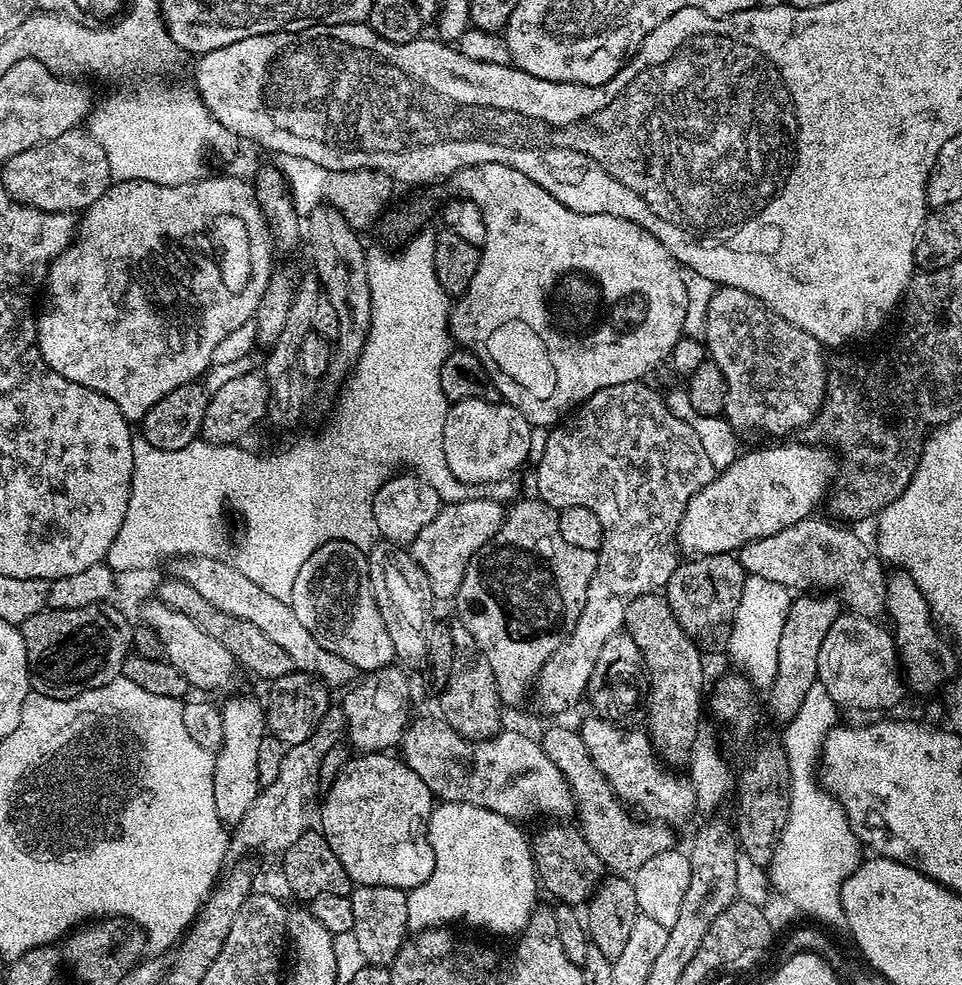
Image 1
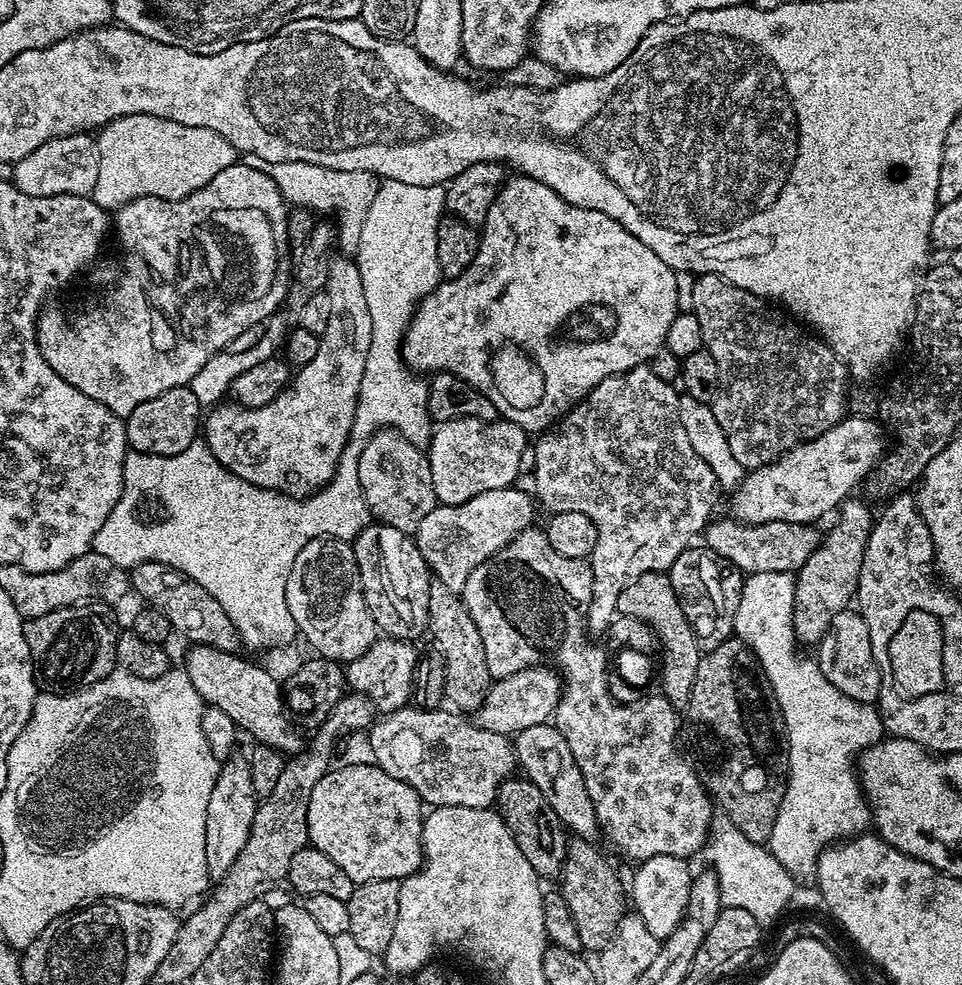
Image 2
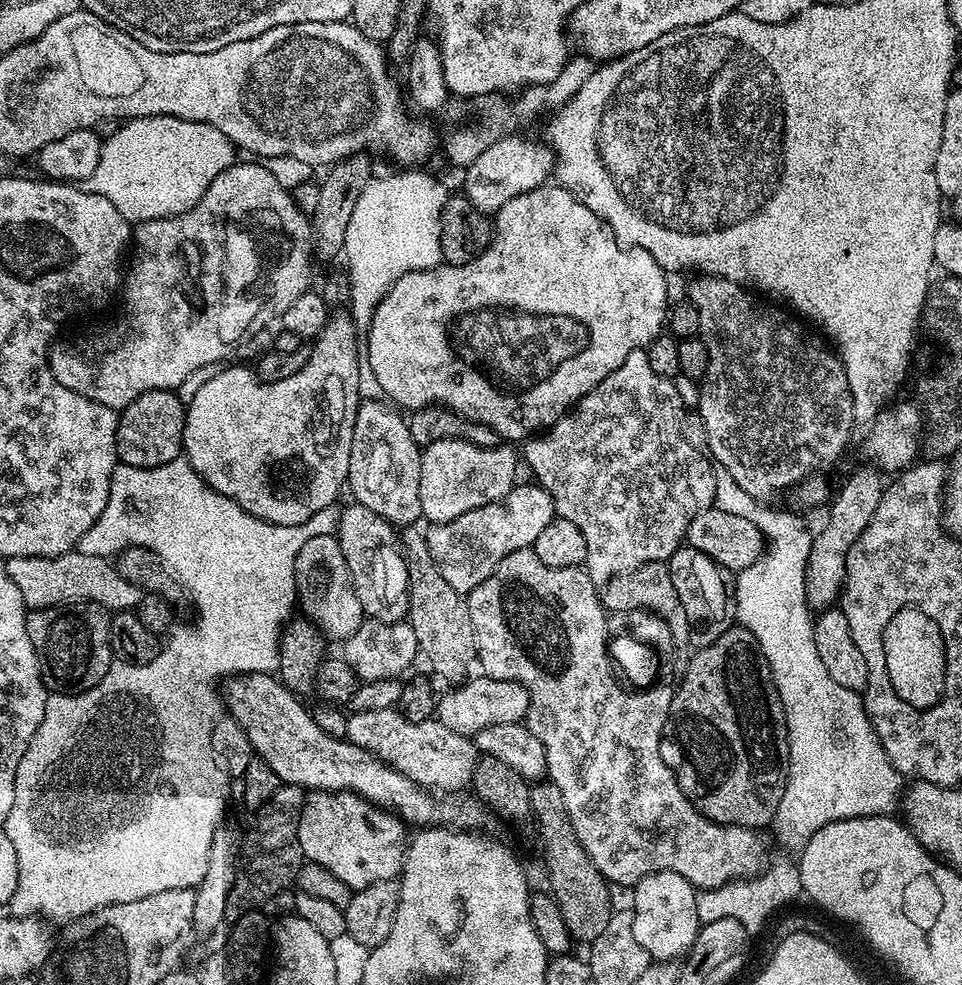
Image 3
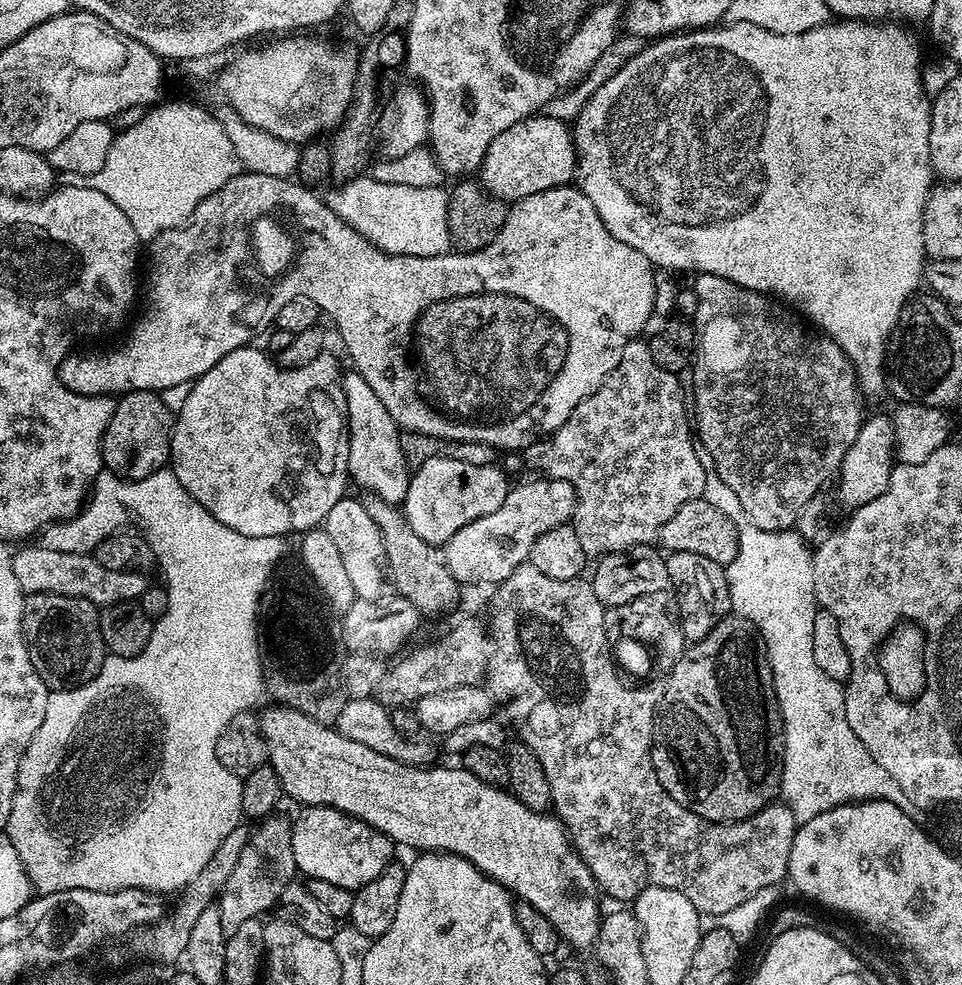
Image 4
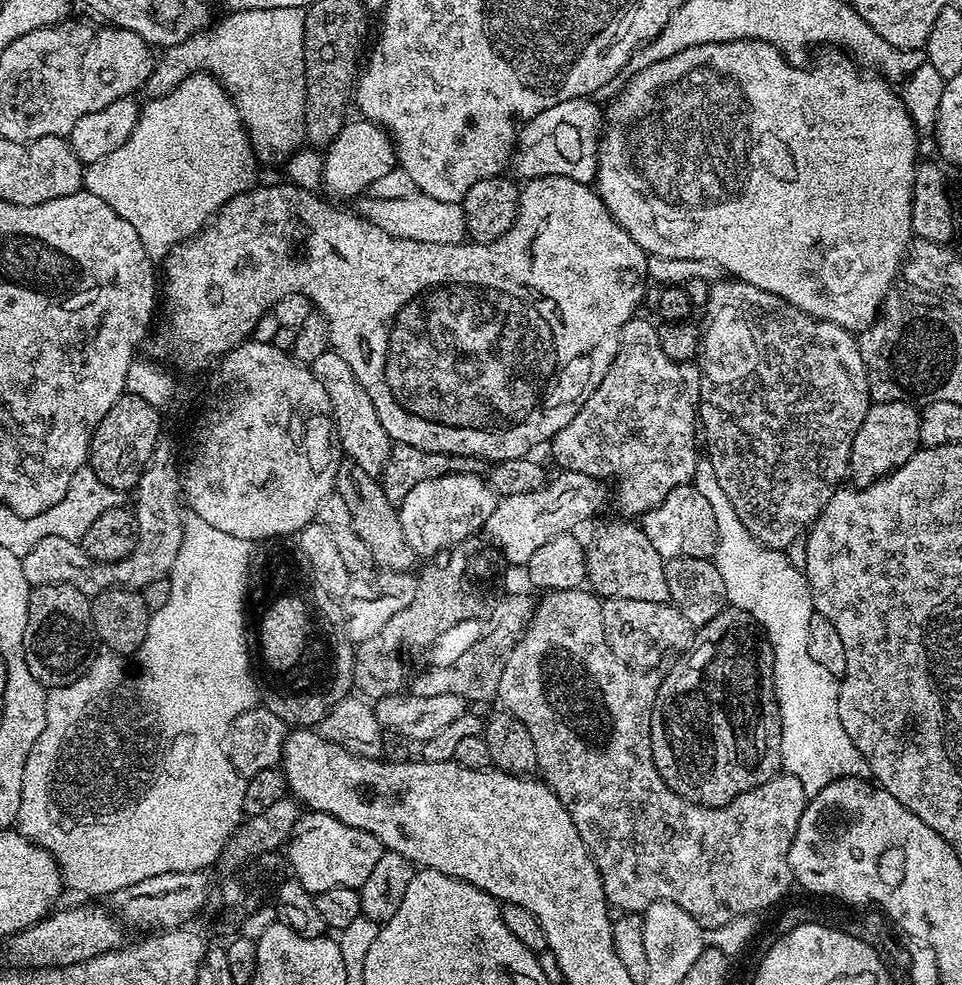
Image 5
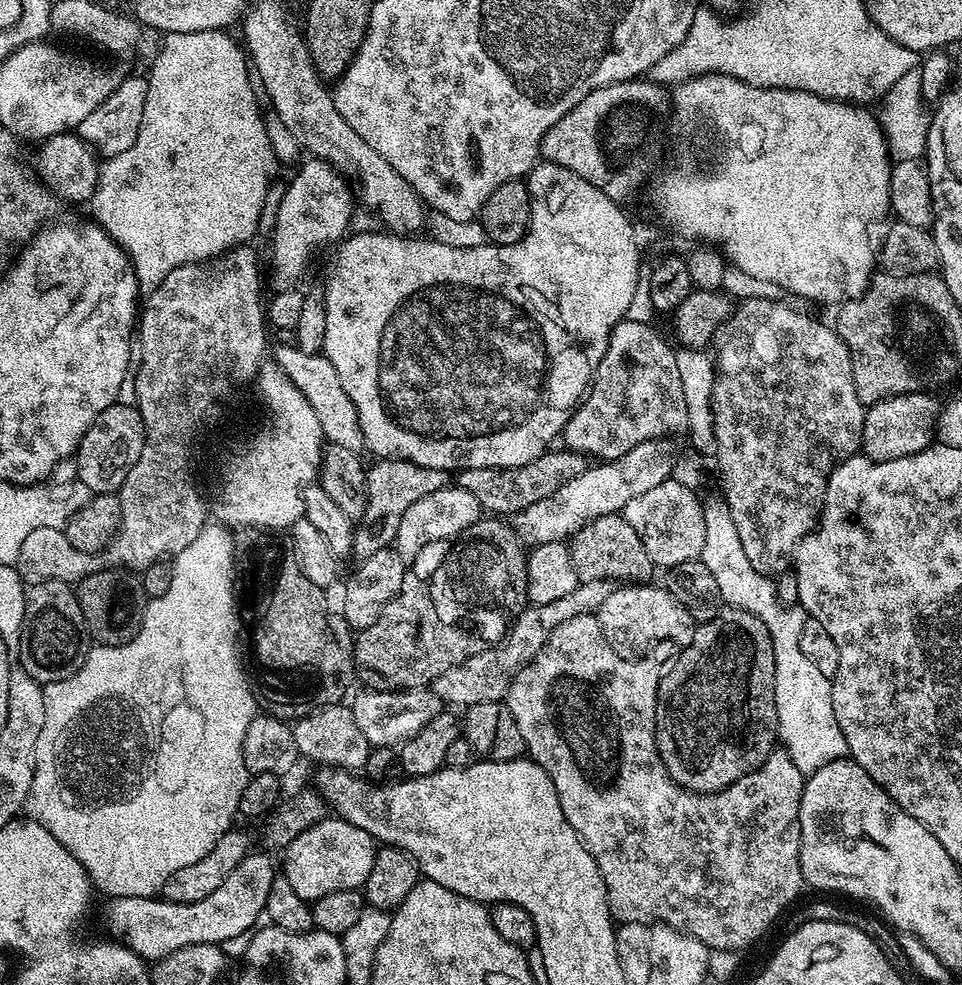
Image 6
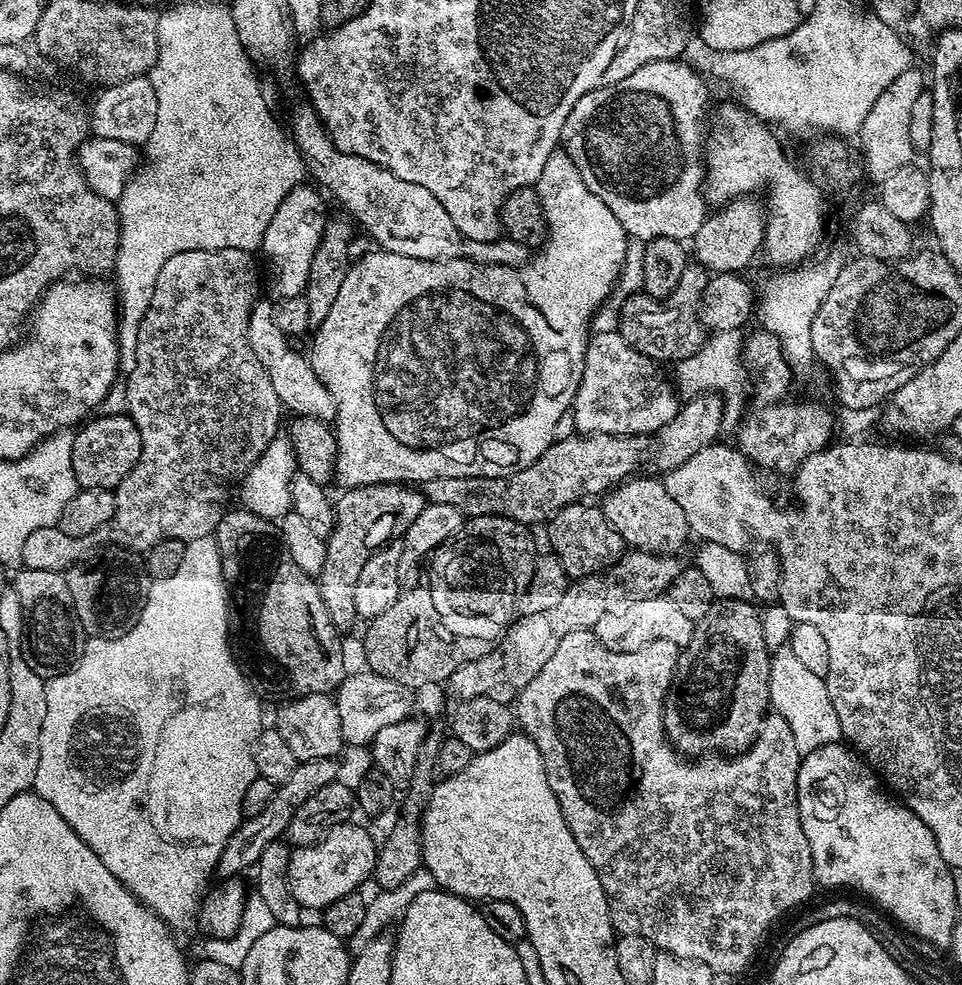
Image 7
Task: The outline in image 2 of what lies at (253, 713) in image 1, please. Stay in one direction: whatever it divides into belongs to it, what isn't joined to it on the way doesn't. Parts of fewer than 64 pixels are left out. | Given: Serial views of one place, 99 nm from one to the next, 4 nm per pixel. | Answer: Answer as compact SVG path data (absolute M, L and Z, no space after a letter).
M240 754L233 755L221 763L214 790L210 790L210 802L206 802L206 866L209 881L221 880L230 870L230 866L234 866L234 858L242 854L242 846L246 846L246 838L250 838L250 826L254 822L257 807L258 797L254 794L254 782L250 779L247 759L243 755L240 757Z

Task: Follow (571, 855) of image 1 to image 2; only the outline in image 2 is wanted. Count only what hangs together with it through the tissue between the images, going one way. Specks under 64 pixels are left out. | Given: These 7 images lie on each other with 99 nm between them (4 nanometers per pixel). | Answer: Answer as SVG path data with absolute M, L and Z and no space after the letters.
M509 778L500 785L496 795L495 807L506 822L510 834L514 834L514 842L518 842L518 850L526 854L526 862L534 866L536 875L541 878L561 875L564 862L568 859L569 833L561 827L558 814L554 814L554 806L546 802L546 794L534 786L527 778Z

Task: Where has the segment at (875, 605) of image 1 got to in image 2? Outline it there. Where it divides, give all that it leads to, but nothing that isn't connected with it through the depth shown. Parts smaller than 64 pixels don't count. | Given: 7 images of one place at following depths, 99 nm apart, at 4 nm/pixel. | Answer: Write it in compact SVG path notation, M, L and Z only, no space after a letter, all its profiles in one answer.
M719 518L713 519L709 523L708 527L704 529L702 533L702 544L703 547L707 548L708 551L713 552L714 555L722 557L722 559L727 560L728 563L739 568L741 573L751 574L753 572L783 572L785 574L795 573L801 566L806 562L806 558L810 558L810 554L814 554L816 545L820 543L822 536L818 531L815 532L815 527L809 526L807 524L791 524L790 522L766 522L765 524L741 524L735 519L727 518L728 520L719 520Z

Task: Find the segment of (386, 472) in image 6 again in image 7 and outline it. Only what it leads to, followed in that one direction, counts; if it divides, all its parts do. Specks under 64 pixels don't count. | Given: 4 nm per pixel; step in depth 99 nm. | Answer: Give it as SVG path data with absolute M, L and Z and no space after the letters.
M404 482L395 484L367 484L361 488L349 488L341 491L339 500L335 501L336 525L332 527L332 532L326 541L326 562L322 566L318 577L319 588L322 602L325 603L326 610L329 612L330 620L339 630L345 630L352 623L357 623L358 617L354 610L354 582L358 582L358 573L362 566L371 558L372 554L384 547L392 540L403 537L404 532L418 518L418 514L424 508L426 497L423 491L414 489Z

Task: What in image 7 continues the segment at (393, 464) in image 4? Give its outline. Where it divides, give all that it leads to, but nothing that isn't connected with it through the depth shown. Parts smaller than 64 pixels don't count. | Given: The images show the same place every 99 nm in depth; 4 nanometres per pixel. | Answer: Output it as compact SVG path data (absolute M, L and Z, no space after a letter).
M267 298L257 299L248 315L248 341L266 374L270 378L270 386L274 386L274 394L278 394L281 405L289 408L289 413L298 416L317 416L319 420L331 421L336 414L336 404L330 398L326 386L316 376L316 368L300 352L291 348L289 337L284 335L272 321L273 301Z

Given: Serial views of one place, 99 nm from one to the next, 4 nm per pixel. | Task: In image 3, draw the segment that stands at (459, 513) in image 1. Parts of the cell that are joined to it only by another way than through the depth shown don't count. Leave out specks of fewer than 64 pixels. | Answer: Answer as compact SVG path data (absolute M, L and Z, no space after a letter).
M535 482L517 483L501 500L490 502L486 506L478 506L478 510L466 510L466 514L458 514L450 522L432 524L426 535L430 546L430 558L434 558L434 566L462 594L474 590L506 558L506 554L514 554L514 550L532 548L538 534L556 516L556 507L546 489Z

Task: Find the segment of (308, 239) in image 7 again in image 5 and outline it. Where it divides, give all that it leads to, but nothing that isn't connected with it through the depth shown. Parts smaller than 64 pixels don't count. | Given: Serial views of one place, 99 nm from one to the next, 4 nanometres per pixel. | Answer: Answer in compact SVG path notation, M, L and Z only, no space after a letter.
M356 118L356 121L345 123L344 128L340 131L338 134L338 138L334 138L334 142L331 146L328 147L328 149L323 153L322 156L322 184L323 187L326 189L329 188L330 191L333 192L336 196L356 196L359 197L361 194L359 192L364 192L367 190L368 187L371 186L371 184L376 184L379 182L379 180L384 180L387 178L388 175L391 174L392 171L397 171L398 168L398 161L396 159L396 147L392 145L392 138L388 135L387 131L385 129L381 128L380 125L374 123L372 120L365 120L363 118Z

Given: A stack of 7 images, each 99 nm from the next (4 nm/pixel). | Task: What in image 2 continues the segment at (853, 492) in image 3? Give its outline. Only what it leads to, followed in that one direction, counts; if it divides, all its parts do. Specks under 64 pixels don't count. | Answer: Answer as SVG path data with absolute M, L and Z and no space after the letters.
M849 498L840 505L836 525L823 533L814 554L795 573L796 585L790 588L790 623L794 626L797 645L819 645L834 617L849 611L855 601L862 558L874 523L874 512L856 499Z

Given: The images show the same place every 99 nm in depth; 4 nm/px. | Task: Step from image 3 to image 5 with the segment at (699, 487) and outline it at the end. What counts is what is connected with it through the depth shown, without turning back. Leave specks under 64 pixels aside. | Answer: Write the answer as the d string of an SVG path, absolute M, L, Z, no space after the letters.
M633 318L622 326L616 357L610 370L606 370L606 378L598 382L598 390L586 398L578 414L574 414L574 418L570 418L570 422L562 426L562 430L550 441L557 469L581 472L601 482L617 480L620 483L616 504L624 518L643 517L645 512L664 500L670 490L689 483L695 477L698 459L698 412L694 401L683 390L679 364L663 353L658 343L656 324L640 319Z

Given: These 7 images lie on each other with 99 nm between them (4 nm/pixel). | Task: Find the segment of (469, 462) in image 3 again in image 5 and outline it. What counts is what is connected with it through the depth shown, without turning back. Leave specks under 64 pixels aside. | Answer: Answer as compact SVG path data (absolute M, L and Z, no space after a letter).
M446 474L442 478L429 478L427 482L418 482L418 486L414 486L414 490L410 490L410 494L406 494L406 498L398 506L402 534L406 542L416 551L417 557L432 555L435 557L445 550L452 550L448 548L454 547L455 544L456 547L463 545L465 540L475 537L477 535L475 532L479 533L490 518L490 514L494 514L497 499L496 491L484 476Z

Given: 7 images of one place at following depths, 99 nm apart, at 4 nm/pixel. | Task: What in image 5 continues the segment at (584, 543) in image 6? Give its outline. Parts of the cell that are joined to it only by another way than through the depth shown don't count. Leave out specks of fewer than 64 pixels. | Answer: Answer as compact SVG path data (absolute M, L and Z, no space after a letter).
M632 522L604 524L586 544L587 583L591 591L601 598L621 600L638 598L647 600L653 594L667 593L665 559L654 550L650 538L646 538L643 527Z

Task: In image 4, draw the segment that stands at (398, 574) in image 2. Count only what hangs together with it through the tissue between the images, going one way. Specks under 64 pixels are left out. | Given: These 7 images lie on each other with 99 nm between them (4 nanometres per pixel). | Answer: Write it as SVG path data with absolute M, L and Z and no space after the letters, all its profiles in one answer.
M344 495L338 502L334 502L334 507L330 509L330 514L326 514L322 527L334 541L334 547L342 557L342 563L346 565L346 574L354 586L357 597L362 600L385 599L390 592L390 581L382 534L378 526L374 526L374 518L366 514L363 503L359 499L351 500L351 495Z

